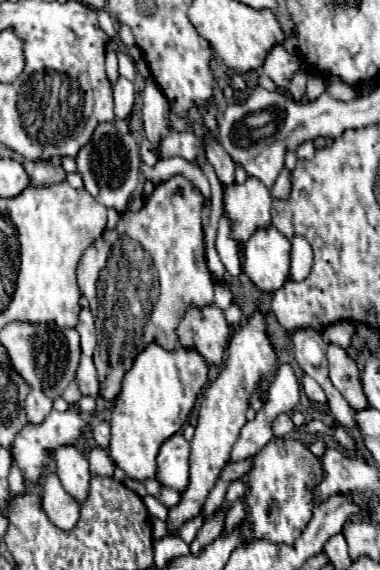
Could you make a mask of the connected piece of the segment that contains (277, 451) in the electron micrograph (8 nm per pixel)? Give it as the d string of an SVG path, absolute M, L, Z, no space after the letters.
M273 437L261 451L253 455L251 471L241 477L245 483L245 519L241 521L241 535L245 543L259 539L271 543L293 543L309 523L315 503L313 487L323 479L319 457L299 439Z

